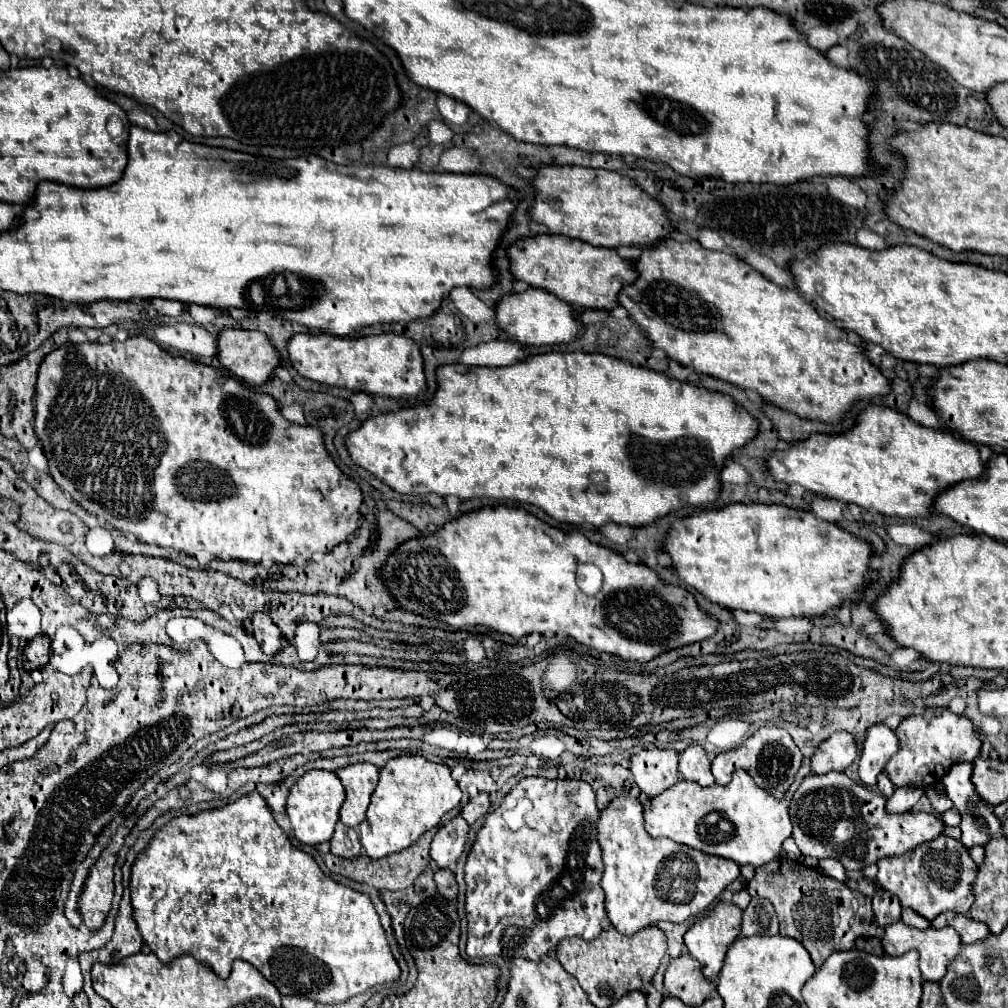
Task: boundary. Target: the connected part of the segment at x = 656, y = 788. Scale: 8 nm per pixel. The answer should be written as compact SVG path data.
M646 749L630 759L636 785L654 799L678 783L678 753L670 749Z

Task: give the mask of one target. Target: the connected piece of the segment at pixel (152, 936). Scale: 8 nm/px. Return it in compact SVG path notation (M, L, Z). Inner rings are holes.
M256 791L240 797L238 801L230 803L226 807L212 809L212 811L202 811L202 813L196 813L196 815L180 815L180 817L172 819L170 823L166 823L154 835L154 839L146 847L146 851L142 851L136 859L136 863L132 865L130 889L132 889L134 919L138 923L138 929L140 929L142 937L144 937L144 943L152 949L152 953L158 955L158 959L162 963L168 963L168 961L172 961L180 955L192 955L196 961L208 965L218 977L228 977L230 969L232 969L232 961L244 959L244 961L252 963L270 983L274 983L276 989L282 995L308 997L316 1003L328 1003L328 1005L344 1003L344 1001L368 991L376 983L392 983L400 977L400 967L398 967L398 963L396 963L396 959L390 951L384 927L380 925L380 917L378 917L370 897L366 893L354 891L354 889L350 889L346 885L340 885L334 879L326 877L324 871L318 867L318 863L314 861L314 857L310 853L304 853L290 843L290 839L284 835L284 831L276 823L274 815L272 815L272 809L264 801L264 797Z

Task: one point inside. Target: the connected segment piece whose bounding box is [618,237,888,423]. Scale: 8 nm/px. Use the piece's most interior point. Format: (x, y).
(708, 310)

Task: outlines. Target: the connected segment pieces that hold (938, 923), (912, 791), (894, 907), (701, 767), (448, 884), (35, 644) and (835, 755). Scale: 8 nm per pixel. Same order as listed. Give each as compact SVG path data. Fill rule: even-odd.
M946 911L942 915L938 915L934 921L932 921L932 927L938 929L938 927L946 927L946 925L952 925L960 937L962 937L962 943L976 943L976 941L982 941L990 935L988 927L980 921L974 921L972 917L966 917L966 915L956 915L952 911Z
M898 787L894 795L888 799L886 809L890 813L906 813L912 809L912 805L924 795L922 787Z
M876 893L872 897L872 907L874 907L874 915L878 925L884 929L894 921L900 921L900 899L896 899L896 895L892 893Z
M690 745L680 753L680 775L686 781L694 781L698 785L714 785L714 775L710 771L710 759L700 745Z
M438 869L436 875L436 885L438 885L438 891L448 899L448 901L454 901L458 897L458 883L456 883L456 877L450 869Z
M38 635L32 641L28 641L28 645L24 647L24 653L22 653L24 669L34 671L34 669L46 667L48 657L50 657L50 639L46 635Z
M848 731L832 733L812 755L812 771L826 775L830 771L844 771L860 755L860 743Z

